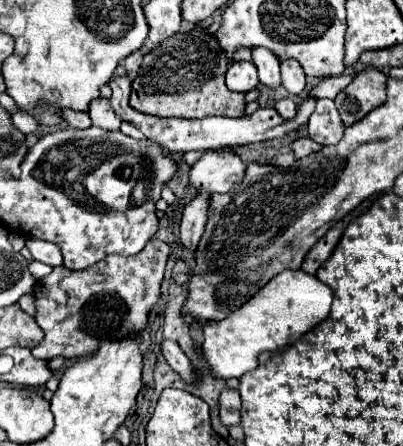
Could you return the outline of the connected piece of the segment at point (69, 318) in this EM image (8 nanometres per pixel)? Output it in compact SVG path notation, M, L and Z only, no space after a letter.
M152 239L148 245L134 257L108 255L100 269L84 269L84 271L68 271L66 267L54 267L50 275L40 279L34 287L36 297L36 323L44 331L44 339L32 349L32 355L38 359L54 359L54 357L86 357L90 355L100 341L104 339L120 339L128 333L140 333L146 325L148 311L160 297L160 285L164 279L164 267L168 259L170 247L164 241Z

